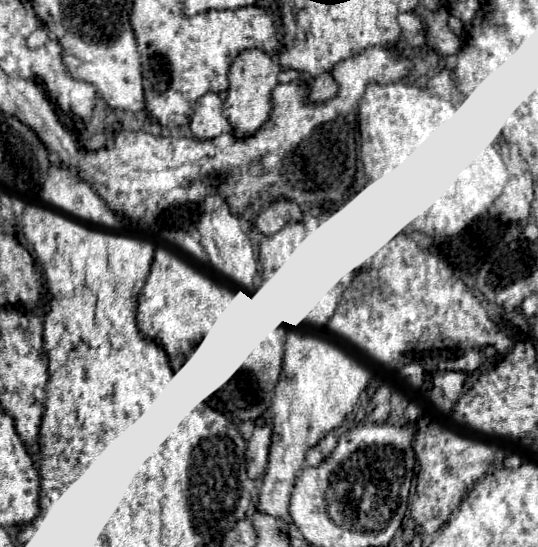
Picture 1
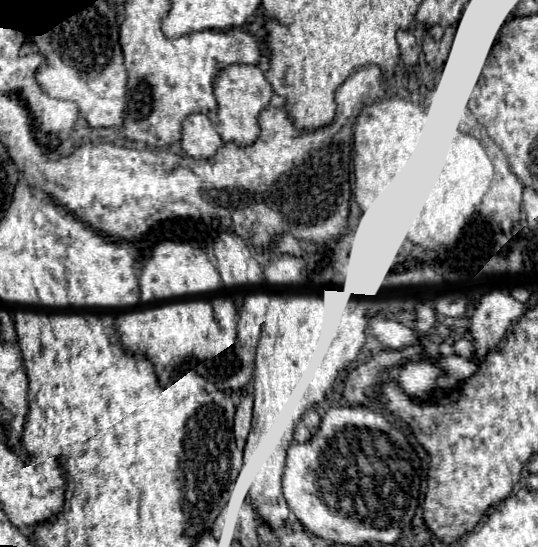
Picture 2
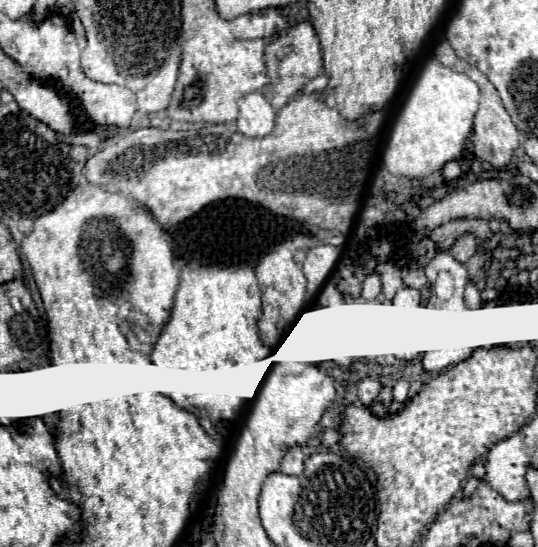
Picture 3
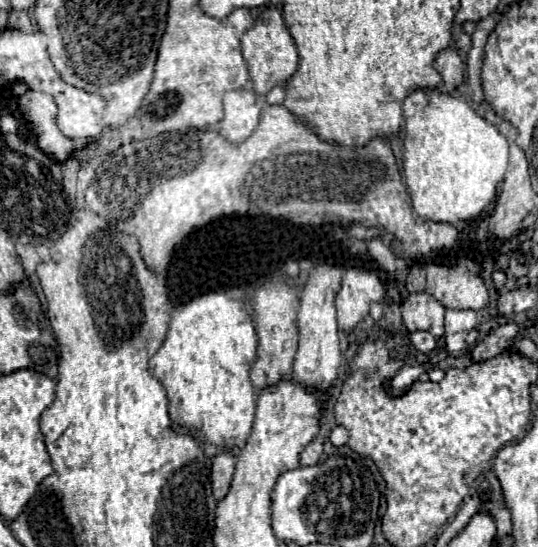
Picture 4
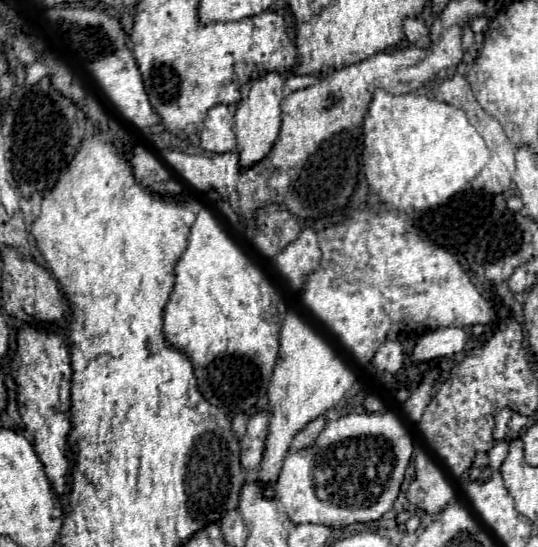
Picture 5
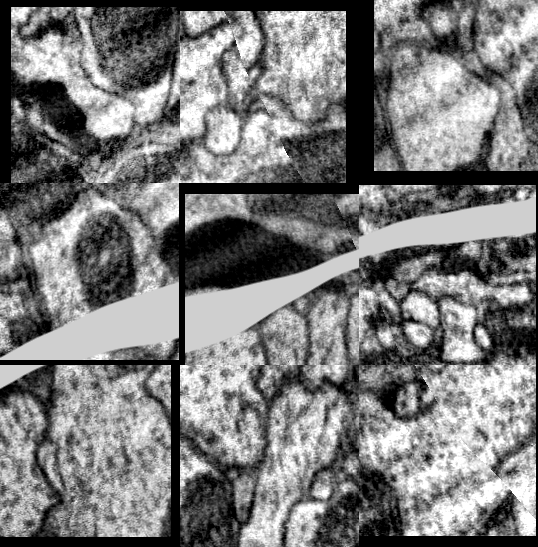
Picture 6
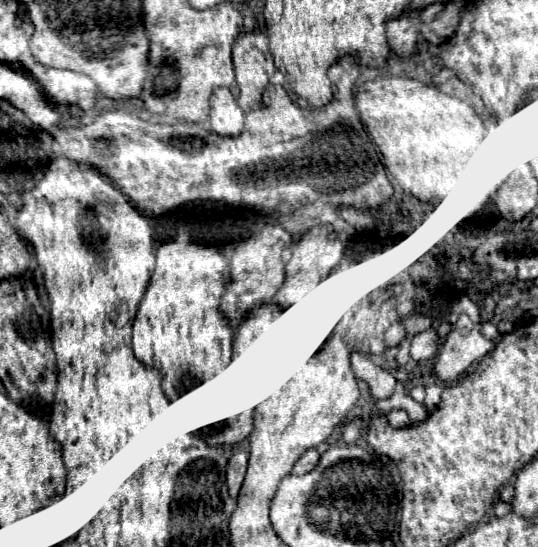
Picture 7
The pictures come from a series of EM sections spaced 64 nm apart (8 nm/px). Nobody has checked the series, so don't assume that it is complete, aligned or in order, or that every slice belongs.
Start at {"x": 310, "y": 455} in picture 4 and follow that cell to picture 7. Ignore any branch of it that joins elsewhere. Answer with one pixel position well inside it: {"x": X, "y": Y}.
{"x": 305, "y": 464}

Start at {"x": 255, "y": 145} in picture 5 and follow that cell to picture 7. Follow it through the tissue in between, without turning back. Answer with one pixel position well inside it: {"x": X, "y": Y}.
{"x": 252, "y": 60}

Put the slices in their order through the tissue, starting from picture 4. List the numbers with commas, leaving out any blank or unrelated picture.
4, 6, 3, 7, 2, 1, 5

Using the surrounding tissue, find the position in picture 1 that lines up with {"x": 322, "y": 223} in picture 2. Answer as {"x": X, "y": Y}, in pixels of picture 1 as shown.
{"x": 334, "y": 193}

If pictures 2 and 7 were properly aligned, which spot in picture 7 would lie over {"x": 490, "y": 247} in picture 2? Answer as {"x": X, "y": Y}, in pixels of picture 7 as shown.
{"x": 497, "y": 225}

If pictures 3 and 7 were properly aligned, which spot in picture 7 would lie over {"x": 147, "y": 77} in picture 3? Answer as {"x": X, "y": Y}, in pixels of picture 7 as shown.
{"x": 106, "y": 66}

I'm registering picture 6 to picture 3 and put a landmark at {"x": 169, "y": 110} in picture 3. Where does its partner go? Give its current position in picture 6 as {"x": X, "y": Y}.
{"x": 166, "y": 120}

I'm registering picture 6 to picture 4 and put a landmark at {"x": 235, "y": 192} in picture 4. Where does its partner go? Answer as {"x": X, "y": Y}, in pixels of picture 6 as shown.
{"x": 240, "y": 205}

